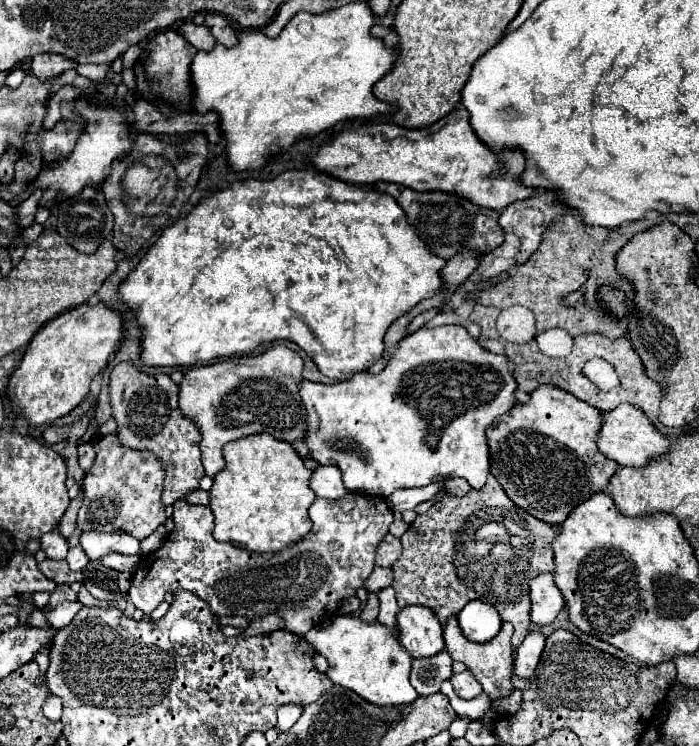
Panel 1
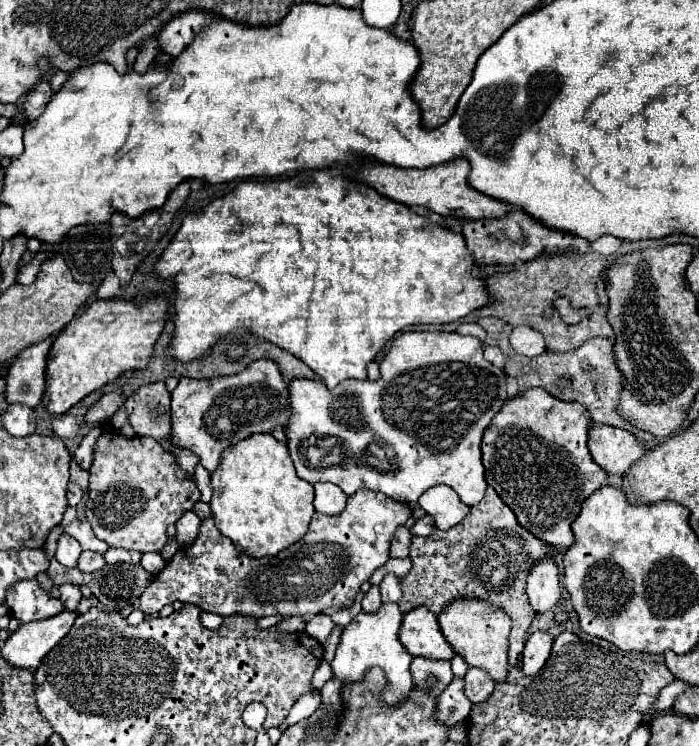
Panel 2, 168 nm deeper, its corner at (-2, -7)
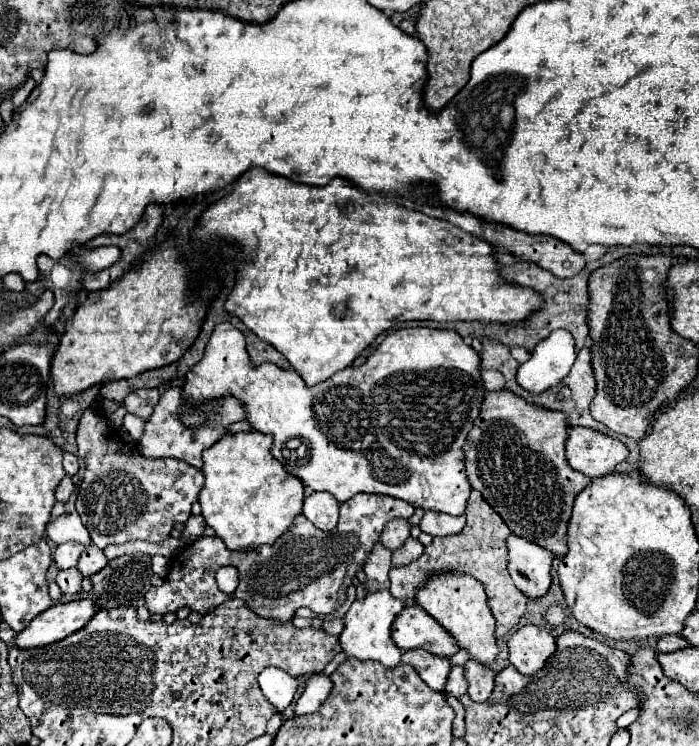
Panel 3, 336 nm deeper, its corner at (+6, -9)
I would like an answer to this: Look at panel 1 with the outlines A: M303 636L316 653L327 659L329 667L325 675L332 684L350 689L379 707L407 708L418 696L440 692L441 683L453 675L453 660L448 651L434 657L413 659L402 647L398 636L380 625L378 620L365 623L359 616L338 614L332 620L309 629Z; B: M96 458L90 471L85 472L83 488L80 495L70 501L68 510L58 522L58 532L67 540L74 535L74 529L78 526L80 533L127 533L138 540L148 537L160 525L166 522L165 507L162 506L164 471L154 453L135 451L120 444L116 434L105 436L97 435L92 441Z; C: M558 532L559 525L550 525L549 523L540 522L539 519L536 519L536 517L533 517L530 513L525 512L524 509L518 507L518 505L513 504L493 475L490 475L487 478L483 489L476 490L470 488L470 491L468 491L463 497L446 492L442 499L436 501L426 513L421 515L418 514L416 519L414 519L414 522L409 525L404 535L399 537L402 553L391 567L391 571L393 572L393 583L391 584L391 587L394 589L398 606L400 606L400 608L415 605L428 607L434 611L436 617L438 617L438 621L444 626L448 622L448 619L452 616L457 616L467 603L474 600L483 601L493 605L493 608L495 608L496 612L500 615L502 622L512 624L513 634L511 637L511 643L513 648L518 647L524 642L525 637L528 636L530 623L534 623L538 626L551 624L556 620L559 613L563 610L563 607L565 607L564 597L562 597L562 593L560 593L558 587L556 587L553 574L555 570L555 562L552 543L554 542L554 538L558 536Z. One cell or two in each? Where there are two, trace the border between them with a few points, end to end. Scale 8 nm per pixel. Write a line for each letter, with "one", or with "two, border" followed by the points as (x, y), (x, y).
A: two, border (413, 659), (410, 663), (408, 680), (419, 695)
B: two, border (82, 491), (82, 499), (76, 515), (77, 525)
C: two, border (552, 573), (540, 573), (534, 576), (528, 584), (530, 599), (529, 619), (531, 622)

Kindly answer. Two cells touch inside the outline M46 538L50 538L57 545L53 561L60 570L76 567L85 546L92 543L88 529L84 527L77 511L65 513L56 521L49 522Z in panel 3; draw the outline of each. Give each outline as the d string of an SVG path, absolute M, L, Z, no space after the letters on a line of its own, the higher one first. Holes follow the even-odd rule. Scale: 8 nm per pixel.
M77 511L60 515L56 521L51 521L46 527L46 538L50 538L54 544L64 542L77 542L84 546L92 543L88 529L84 527L80 514Z
M64 542L56 546L53 553L53 561L60 570L74 568L77 565L80 554L84 551L85 546L77 542Z

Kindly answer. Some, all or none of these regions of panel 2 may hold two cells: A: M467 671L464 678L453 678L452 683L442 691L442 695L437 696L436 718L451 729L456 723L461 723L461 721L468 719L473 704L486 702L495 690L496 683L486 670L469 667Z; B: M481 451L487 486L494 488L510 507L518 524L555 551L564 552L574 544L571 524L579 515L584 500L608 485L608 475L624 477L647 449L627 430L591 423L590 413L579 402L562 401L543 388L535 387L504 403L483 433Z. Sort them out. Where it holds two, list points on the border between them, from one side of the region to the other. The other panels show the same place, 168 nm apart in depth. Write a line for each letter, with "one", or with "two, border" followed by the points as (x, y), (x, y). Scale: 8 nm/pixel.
A: two, border (464, 678), (465, 695), (473, 703)
B: two, border (591, 423), (587, 430), (587, 450), (591, 458), (609, 474)

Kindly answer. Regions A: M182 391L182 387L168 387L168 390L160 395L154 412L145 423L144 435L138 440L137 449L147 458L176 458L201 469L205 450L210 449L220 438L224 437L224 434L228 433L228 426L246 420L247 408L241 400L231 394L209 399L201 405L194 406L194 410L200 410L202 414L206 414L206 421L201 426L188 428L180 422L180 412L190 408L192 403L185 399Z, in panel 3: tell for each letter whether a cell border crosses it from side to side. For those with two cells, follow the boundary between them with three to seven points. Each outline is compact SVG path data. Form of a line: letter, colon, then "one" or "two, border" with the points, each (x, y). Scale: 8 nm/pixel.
A: one

